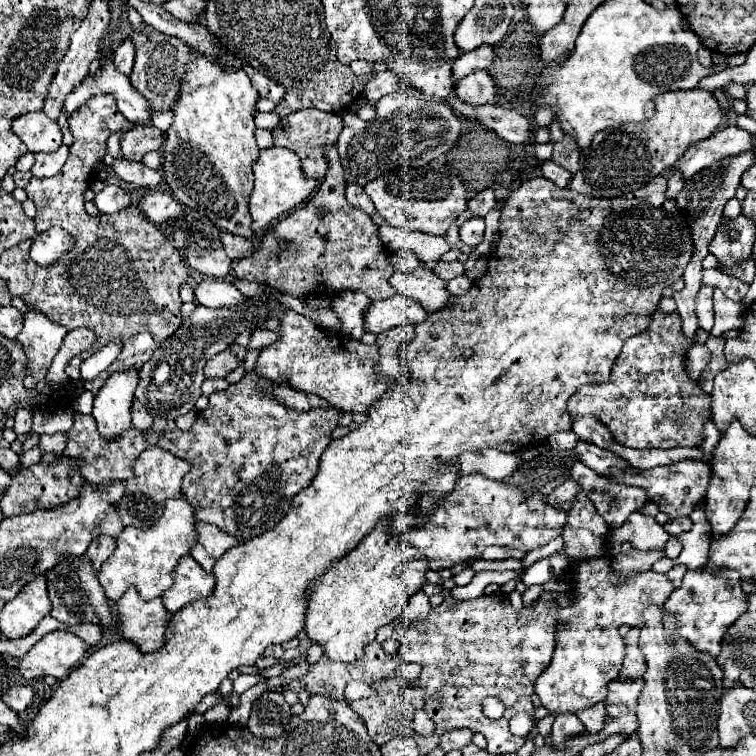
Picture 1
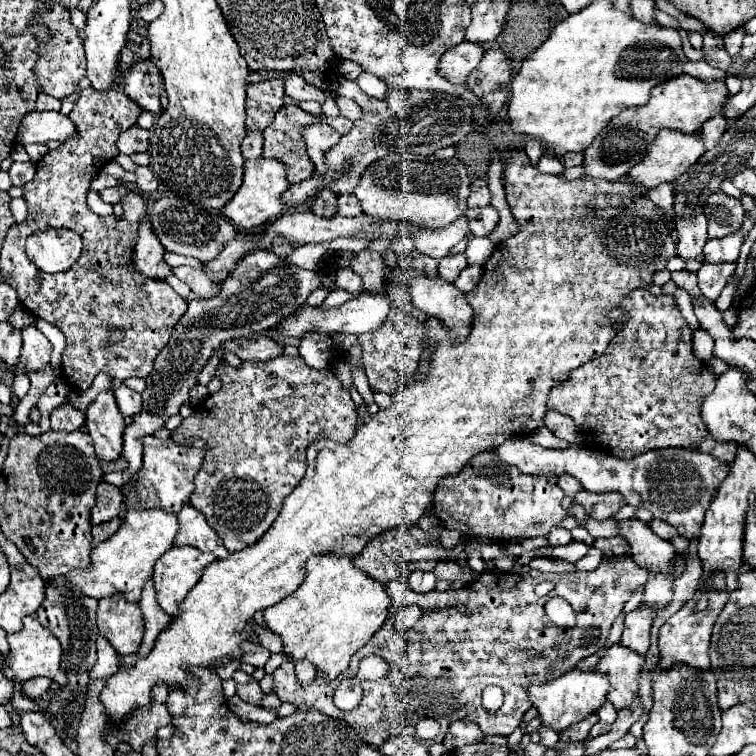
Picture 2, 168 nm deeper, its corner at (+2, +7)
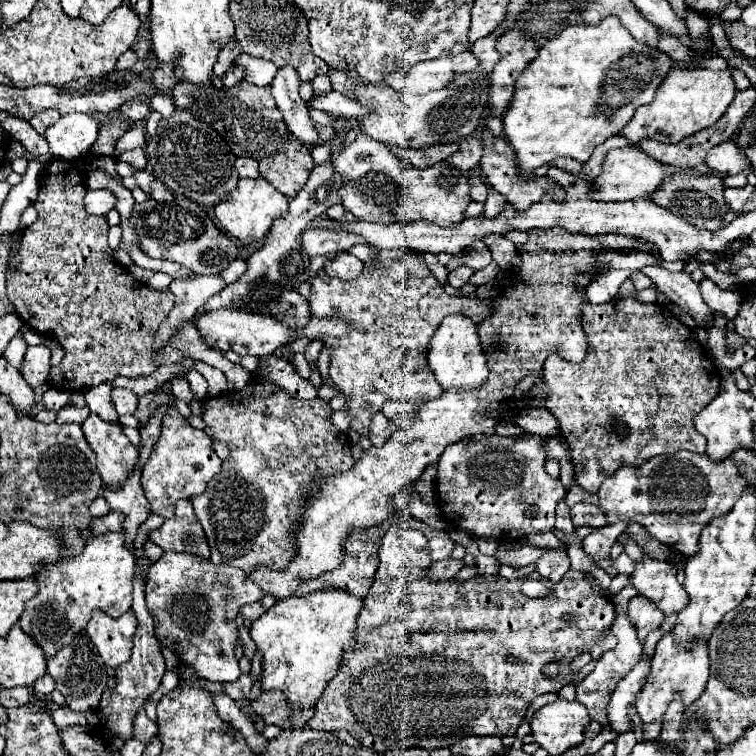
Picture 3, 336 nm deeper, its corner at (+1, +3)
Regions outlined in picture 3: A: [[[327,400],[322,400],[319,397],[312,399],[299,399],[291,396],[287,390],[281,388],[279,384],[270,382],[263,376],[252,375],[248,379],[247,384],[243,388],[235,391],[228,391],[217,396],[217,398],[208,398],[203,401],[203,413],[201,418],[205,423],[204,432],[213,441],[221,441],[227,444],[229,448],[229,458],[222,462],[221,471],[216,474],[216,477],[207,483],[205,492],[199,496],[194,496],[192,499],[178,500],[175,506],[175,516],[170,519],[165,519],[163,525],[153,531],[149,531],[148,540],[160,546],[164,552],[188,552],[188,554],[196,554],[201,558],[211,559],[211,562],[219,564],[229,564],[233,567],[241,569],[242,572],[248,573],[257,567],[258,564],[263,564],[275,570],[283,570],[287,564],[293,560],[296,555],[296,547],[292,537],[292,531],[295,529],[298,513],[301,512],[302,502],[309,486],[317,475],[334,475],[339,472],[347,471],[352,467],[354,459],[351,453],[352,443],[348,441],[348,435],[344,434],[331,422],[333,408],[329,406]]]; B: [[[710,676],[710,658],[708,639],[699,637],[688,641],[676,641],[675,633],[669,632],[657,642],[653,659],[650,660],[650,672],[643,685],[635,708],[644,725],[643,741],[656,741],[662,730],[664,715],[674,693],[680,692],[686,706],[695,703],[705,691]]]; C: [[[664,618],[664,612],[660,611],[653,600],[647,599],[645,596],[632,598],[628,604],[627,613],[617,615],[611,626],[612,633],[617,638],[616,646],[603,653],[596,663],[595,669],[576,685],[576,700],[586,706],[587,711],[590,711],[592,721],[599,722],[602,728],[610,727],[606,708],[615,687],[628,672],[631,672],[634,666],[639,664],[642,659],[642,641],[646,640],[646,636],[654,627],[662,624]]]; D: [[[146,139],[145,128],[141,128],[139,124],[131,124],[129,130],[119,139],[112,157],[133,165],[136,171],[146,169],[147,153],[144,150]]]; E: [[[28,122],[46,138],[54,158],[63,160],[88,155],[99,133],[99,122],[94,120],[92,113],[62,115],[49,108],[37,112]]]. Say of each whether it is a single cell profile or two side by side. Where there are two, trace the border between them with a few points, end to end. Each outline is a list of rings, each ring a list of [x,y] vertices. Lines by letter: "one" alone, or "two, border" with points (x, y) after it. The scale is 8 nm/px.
A: two, border (190, 499), (194, 513), (209, 546), (210, 558)
B: one
C: two, border (626, 614), (628, 620), (633, 625), (637, 637), (641, 641)
D: two, border (143, 147), (124, 150), (117, 159)
E: two, border (61, 114), (43, 133), (44, 135)

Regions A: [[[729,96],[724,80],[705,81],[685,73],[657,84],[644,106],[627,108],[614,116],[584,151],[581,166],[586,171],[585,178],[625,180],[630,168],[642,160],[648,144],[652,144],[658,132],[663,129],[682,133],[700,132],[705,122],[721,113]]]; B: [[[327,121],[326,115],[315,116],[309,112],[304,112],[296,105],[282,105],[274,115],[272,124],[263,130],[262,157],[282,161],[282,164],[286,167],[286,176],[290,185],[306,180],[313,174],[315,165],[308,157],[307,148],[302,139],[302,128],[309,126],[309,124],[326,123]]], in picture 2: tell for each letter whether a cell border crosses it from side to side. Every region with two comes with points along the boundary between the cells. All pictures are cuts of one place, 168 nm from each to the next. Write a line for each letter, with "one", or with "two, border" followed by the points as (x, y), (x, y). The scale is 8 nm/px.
A: one
B: one

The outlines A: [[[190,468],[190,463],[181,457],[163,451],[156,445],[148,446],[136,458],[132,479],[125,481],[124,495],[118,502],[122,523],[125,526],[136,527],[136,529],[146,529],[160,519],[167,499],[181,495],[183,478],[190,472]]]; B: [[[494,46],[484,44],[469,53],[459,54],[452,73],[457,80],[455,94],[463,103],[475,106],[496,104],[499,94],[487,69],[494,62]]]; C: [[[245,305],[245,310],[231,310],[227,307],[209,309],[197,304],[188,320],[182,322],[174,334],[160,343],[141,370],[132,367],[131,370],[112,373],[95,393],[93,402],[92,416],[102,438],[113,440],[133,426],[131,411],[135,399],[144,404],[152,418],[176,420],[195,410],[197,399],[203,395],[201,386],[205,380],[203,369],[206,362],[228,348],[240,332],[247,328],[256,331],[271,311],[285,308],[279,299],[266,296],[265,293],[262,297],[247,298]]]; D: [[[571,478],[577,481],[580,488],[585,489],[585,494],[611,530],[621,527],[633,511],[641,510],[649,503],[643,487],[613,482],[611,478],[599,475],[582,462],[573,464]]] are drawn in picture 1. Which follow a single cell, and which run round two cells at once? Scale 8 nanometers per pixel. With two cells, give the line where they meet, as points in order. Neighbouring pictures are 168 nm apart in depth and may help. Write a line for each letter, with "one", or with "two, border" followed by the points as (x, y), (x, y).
A: one
B: two, border (486, 70), (476, 70), (457, 80)
C: two, border (140, 370), (139, 381), (134, 391), (135, 398)
D: one

